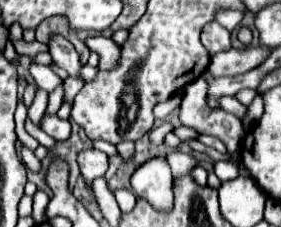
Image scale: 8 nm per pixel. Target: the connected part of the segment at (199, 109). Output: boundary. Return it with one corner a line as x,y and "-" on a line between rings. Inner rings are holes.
198,78
186,86
184,98
180,104
182,126
194,128
198,134
208,134
208,136
220,138
226,144
228,152
236,152
240,148
242,136
244,136
242,122
234,114
228,114
224,110
210,112
206,108
204,90
206,90
206,84
202,78

